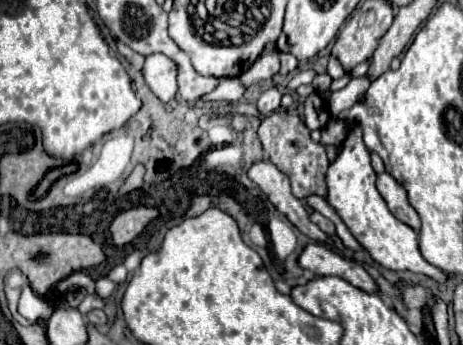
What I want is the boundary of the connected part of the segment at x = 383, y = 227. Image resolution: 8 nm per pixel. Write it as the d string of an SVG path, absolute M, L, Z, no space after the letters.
M356 125L348 131L346 139L342 141L336 159L330 163L326 171L326 185L328 185L328 205L340 215L344 225L356 237L356 241L370 253L370 257L386 269L392 271L414 271L428 277L434 277L438 283L446 279L446 273L432 267L418 251L418 235L412 227L398 221L386 207L386 201L376 189L376 173L370 165L370 153L362 143L362 129Z

